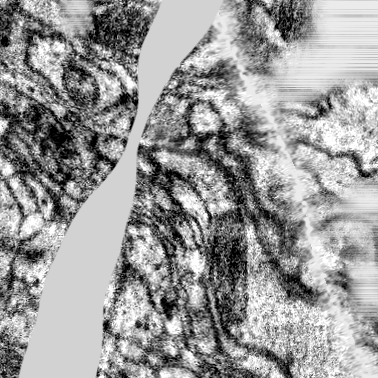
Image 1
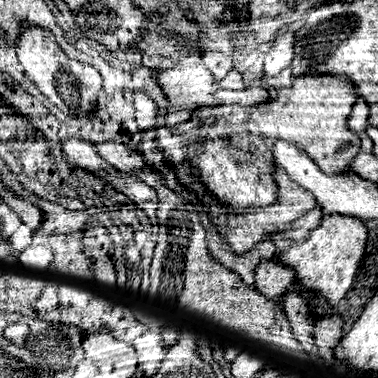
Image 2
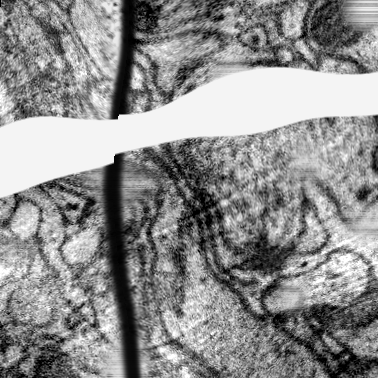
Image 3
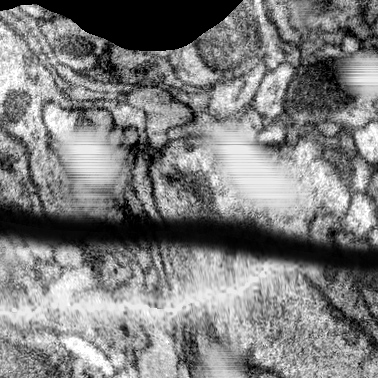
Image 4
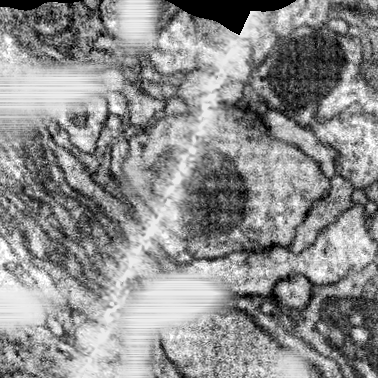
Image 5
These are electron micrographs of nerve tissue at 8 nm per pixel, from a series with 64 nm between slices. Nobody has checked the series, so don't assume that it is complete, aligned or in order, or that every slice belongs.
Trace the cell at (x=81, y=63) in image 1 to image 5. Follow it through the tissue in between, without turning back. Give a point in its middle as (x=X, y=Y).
(x=82, y=115)

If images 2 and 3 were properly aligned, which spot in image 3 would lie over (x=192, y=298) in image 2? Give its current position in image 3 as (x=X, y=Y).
(x=201, y=297)

